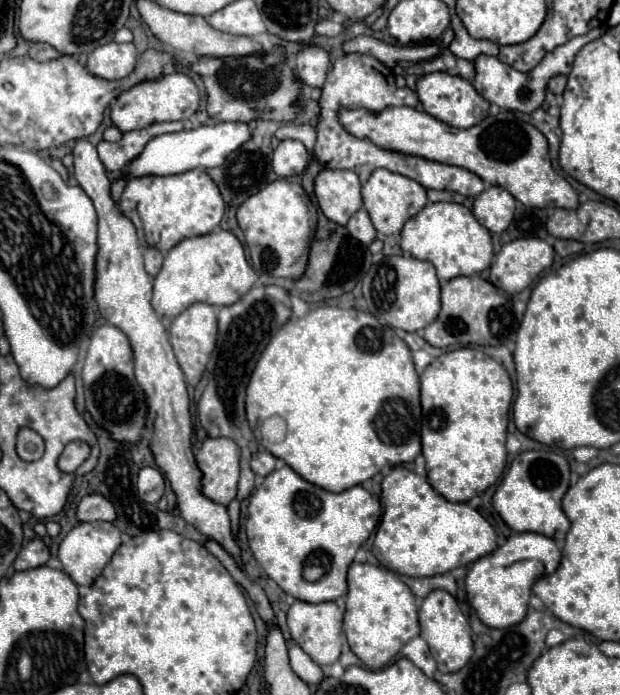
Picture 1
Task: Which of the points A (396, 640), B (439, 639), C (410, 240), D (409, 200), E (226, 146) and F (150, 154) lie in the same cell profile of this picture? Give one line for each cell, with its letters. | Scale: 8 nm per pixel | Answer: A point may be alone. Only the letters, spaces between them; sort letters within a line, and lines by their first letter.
A
B
C
D
E F

